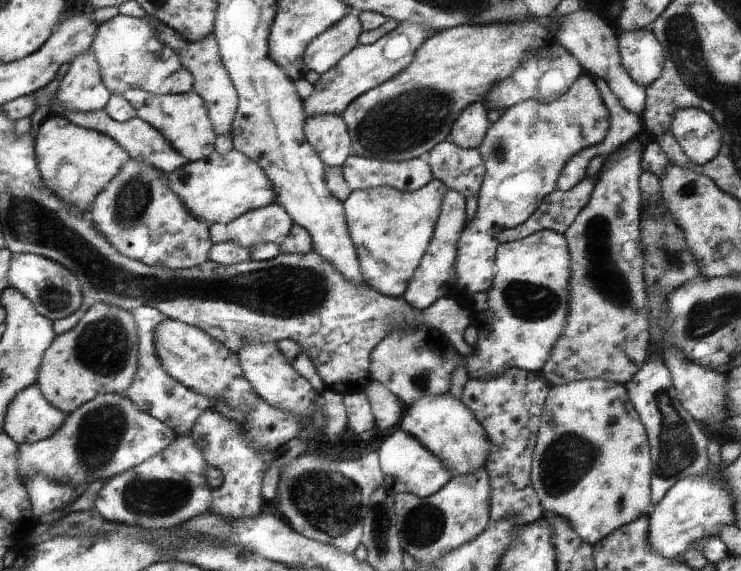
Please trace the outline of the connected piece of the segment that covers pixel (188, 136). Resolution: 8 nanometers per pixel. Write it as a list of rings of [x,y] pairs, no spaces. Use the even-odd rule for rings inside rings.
[[[199,93],[150,95],[136,114],[138,118],[159,129],[175,147],[175,151],[188,162],[207,159],[215,151],[217,134],[211,122],[210,110]]]

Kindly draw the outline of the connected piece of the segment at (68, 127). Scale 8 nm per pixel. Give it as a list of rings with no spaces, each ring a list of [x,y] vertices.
[[[62,115],[46,116],[36,134],[36,166],[44,186],[68,206],[72,204],[87,214],[96,196],[104,192],[128,160],[132,160],[131,155],[110,135],[72,124]]]

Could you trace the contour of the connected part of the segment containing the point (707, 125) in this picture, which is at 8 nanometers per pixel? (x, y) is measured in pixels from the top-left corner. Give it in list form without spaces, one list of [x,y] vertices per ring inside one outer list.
[[[680,108],[670,122],[670,132],[694,164],[710,162],[723,147],[723,134],[718,122],[697,108]]]

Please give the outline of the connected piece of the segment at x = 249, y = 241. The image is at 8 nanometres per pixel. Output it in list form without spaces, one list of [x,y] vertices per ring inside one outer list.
[[[272,202],[267,207],[245,212],[228,224],[212,223],[210,233],[214,243],[236,242],[242,248],[252,248],[262,243],[282,244],[294,225],[287,210]]]

